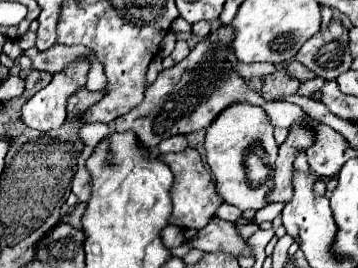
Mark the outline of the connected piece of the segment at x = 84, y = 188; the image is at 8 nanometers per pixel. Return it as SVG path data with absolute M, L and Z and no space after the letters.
M86 146L84 152L78 158L78 172L72 180L72 192L82 200L88 202L90 200L90 172L86 170L86 158L90 158L90 154L94 152L94 148Z

